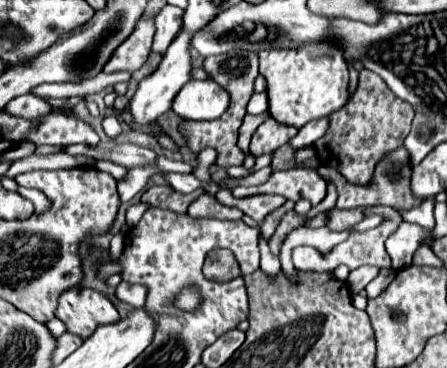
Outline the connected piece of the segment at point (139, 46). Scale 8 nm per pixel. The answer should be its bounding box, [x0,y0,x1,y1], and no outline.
[103,17,155,71]

